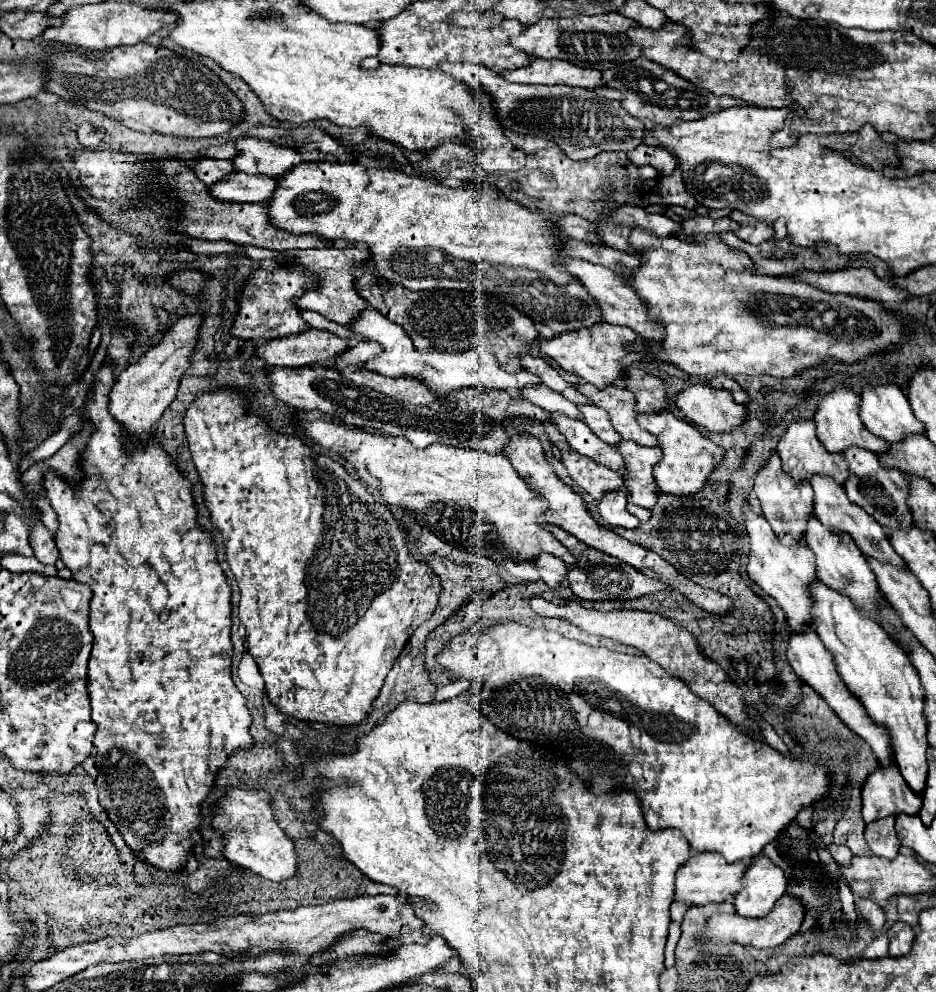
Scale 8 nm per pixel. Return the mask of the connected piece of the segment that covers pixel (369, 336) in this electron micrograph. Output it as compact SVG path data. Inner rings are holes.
M366 308L362 310L356 320L352 320L348 326L348 330L352 330L354 334L362 336L364 340L374 340L382 346L382 352L376 354L374 358L370 358L370 362L366 362L364 366L368 370L374 370L378 374L390 376L390 378L416 378L420 382L424 382L432 392L444 394L448 390L460 390L460 388L498 388L498 390L514 390L514 388L524 388L530 384L538 384L540 380L534 374L526 374L524 370L510 374L506 372L494 358L492 352L484 350L484 348L470 348L464 352L448 352L448 350L428 350L428 352L420 352L414 348L412 340L408 338L406 330L402 326L398 326L396 322L388 320L386 316L382 316L378 310Z

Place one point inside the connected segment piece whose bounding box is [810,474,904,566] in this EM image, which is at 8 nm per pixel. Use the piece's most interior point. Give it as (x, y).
(831, 505)

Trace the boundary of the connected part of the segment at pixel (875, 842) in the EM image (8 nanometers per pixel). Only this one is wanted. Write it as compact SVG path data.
M892 816L878 818L870 824L866 824L864 838L866 838L868 848L874 856L894 858L898 854L900 840L898 840L898 834L894 830L894 818Z

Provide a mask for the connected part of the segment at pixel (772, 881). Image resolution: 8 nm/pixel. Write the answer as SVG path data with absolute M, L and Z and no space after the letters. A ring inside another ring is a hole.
M764 852L758 854L742 878L742 890L734 896L734 906L740 916L764 916L774 902L784 894L786 878Z

